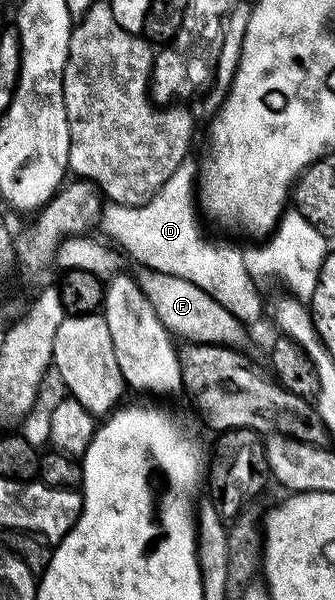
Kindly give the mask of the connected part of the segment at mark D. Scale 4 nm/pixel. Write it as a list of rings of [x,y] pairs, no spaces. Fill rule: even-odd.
[[[187,157],[180,166],[176,168],[175,174],[164,182],[164,186],[157,193],[138,207],[120,206],[116,202],[107,203],[103,207],[100,217],[100,228],[115,241],[117,247],[122,246],[123,250],[130,254],[139,267],[148,267],[158,273],[175,274],[178,278],[184,278],[196,284],[199,288],[209,294],[210,297],[220,302],[229,313],[241,321],[247,329],[260,325],[266,320],[266,308],[263,304],[259,285],[253,280],[244,268],[242,251],[239,247],[232,248],[226,244],[214,244],[204,238],[198,224],[198,206],[196,203],[196,183],[199,165],[193,161],[193,157]]]

